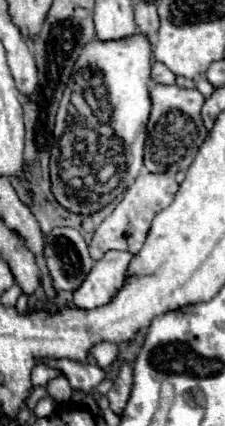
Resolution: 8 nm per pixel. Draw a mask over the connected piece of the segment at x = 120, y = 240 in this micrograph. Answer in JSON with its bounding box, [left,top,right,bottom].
[90,170,178,260]

